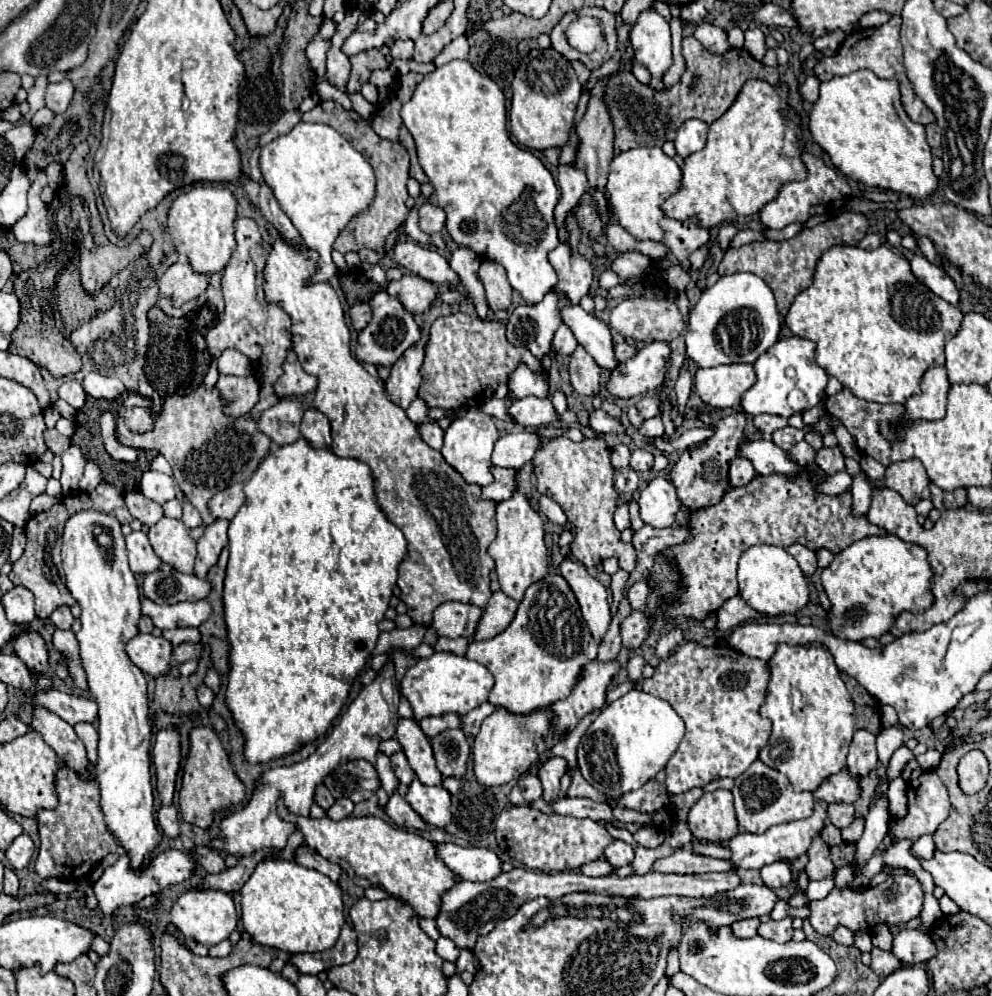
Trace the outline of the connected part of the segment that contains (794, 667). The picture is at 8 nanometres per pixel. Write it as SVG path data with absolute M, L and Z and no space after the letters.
M780 644L776 654L770 658L770 682L766 688L766 702L760 708L760 714L772 722L772 732L758 758L766 766L786 774L796 792L814 792L820 782L824 782L824 778L840 772L846 766L846 754L854 734L854 702L828 650L814 646L804 648Z

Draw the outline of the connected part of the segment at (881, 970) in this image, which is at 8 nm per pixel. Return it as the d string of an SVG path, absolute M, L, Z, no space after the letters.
M874 946L870 954L872 954L872 964L870 964L870 968L872 968L878 976L888 976L888 974L892 974L892 972L900 966L900 960L898 960L892 952L886 952L886 950L878 948L878 946Z

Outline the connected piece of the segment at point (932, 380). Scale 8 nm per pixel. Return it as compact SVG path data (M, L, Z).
M944 366L930 368L922 380L922 394L904 402L904 422L916 420L940 420L946 414L946 394L950 382Z

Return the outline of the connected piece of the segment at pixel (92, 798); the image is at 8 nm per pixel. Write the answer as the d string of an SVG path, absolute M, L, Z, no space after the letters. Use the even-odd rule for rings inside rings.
M66 764L58 770L56 776L56 792L60 798L58 808L40 810L38 830L40 830L40 852L36 860L36 872L40 878L62 878L64 870L74 874L78 880L92 872L92 868L110 852L116 852L118 842L112 838L108 828L104 826L104 814L100 810L100 792L98 782L84 782L78 774L74 774Z

